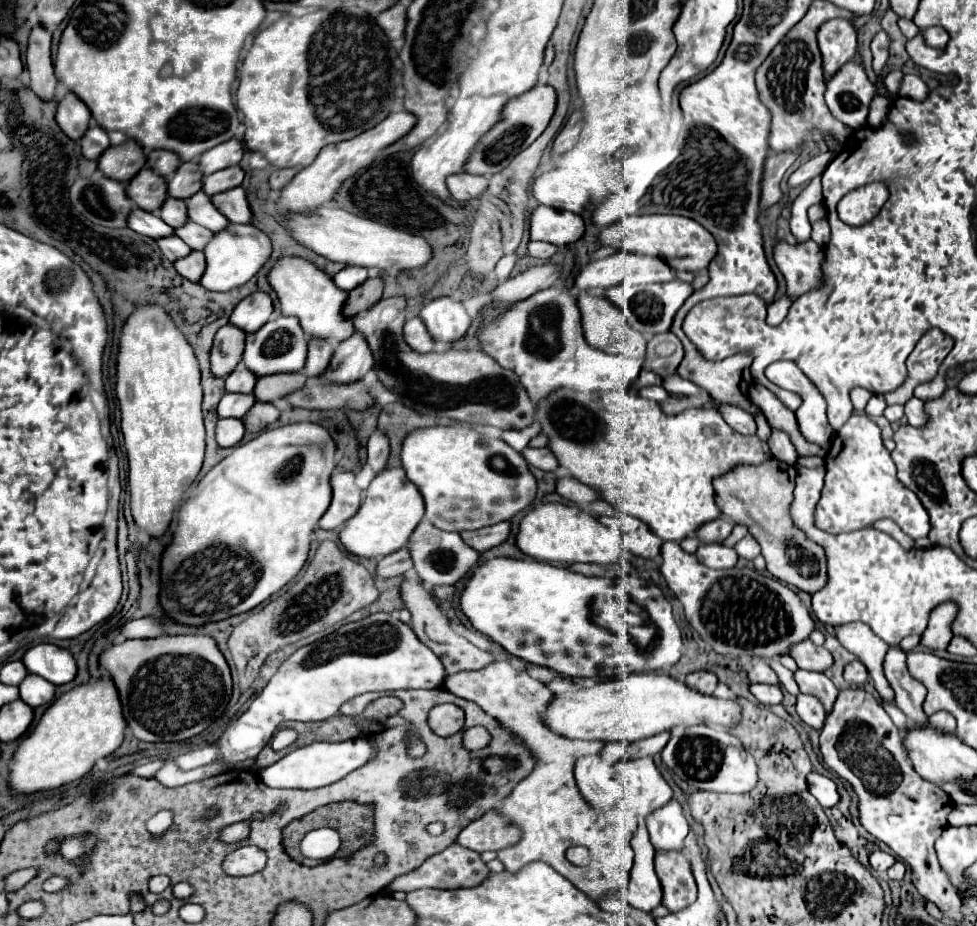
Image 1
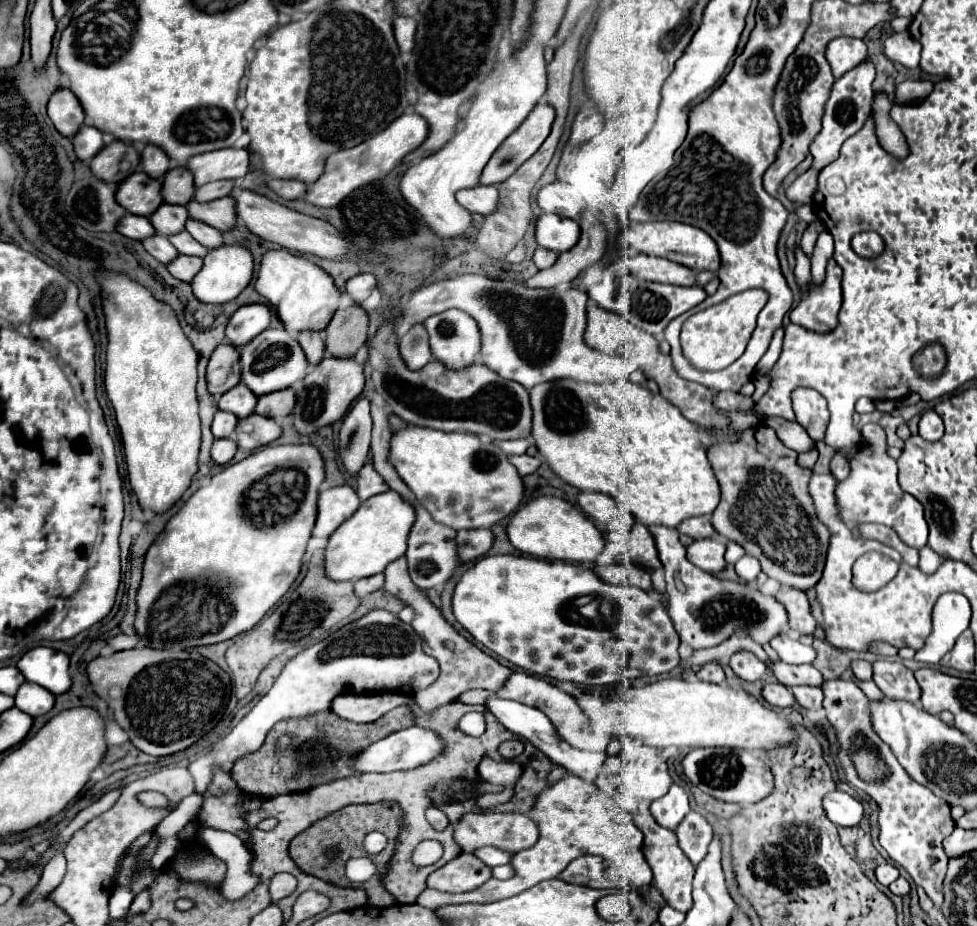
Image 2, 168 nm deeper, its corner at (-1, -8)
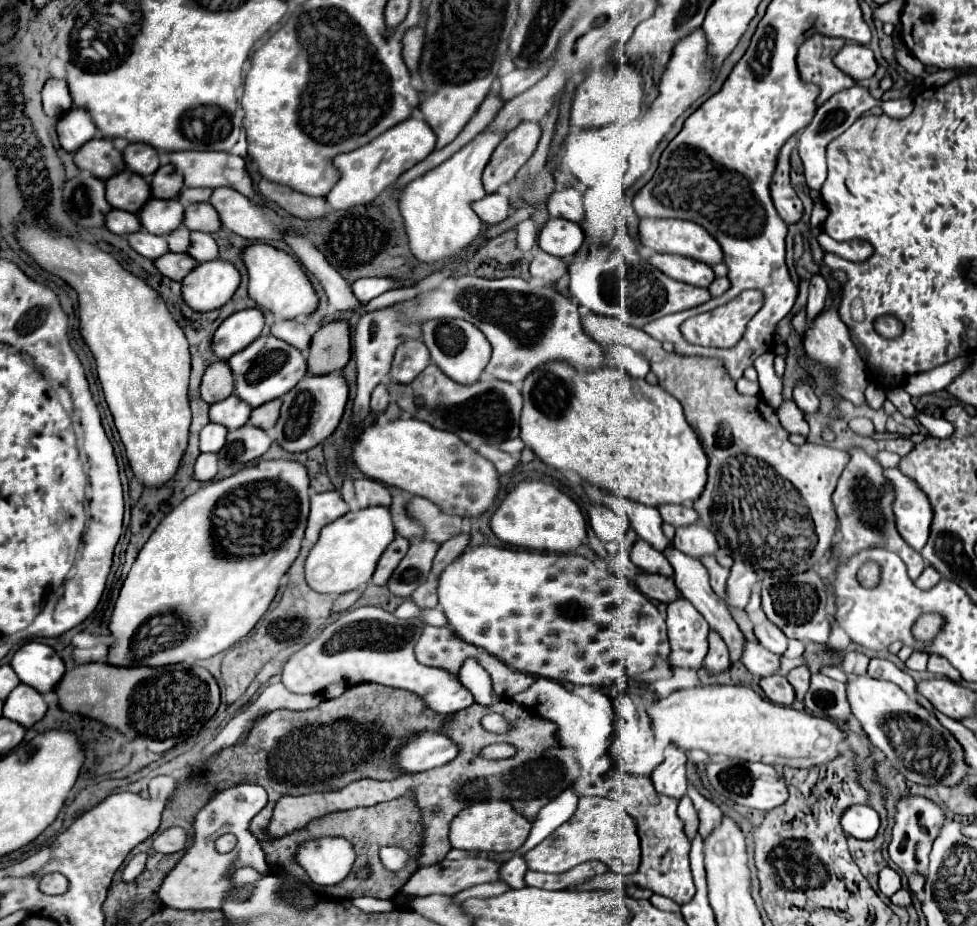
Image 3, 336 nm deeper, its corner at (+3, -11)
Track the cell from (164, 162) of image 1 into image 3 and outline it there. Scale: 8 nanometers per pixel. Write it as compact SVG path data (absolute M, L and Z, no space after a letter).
M131 143L127 145L127 149L123 151L123 159L127 153L127 169L131 169L133 173L139 173L143 177L153 175L159 169L159 153L147 145L147 143Z

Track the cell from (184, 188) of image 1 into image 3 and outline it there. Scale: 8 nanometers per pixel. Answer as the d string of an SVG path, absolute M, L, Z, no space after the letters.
M163 165L155 171L153 181L151 181L151 195L155 199L175 199L179 191L185 187L183 175L175 171L171 165Z

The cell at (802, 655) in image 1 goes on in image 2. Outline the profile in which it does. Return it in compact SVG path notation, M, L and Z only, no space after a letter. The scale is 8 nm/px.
M781 632L771 640L771 648L787 664L809 664L815 660L813 646L805 646L799 640L793 640L789 634Z

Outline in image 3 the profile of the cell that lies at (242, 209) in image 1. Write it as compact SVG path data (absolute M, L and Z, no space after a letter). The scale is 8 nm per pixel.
M195 203L185 207L185 227L191 231L215 233L221 229L221 219L211 203Z

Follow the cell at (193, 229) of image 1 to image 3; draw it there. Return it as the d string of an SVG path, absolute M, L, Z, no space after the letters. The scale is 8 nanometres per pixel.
M181 225L177 231L169 233L167 243L169 243L169 249L173 253L185 253L187 247L189 247L189 231L187 231L187 227Z

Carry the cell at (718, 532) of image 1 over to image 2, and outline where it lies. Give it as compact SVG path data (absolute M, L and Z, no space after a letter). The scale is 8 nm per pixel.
M695 516L695 518L687 518L683 520L683 524L679 524L677 528L681 534L687 534L691 536L693 540L699 540L699 538L707 538L707 536L713 536L715 530L711 528L711 516Z

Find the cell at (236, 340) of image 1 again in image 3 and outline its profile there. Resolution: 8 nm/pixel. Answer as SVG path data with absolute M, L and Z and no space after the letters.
M215 361L207 367L201 381L201 397L205 403L217 403L233 393L233 373L225 361Z

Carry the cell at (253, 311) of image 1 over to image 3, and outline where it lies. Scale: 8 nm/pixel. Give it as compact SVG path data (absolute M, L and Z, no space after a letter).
M243 309L227 317L213 337L213 351L227 361L237 351L253 343L263 331L265 319L259 309Z

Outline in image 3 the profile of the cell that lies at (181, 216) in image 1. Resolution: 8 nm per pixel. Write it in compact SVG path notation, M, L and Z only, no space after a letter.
M151 197L139 211L139 219L143 229L147 229L149 233L169 235L183 223L183 205L177 199L161 201Z

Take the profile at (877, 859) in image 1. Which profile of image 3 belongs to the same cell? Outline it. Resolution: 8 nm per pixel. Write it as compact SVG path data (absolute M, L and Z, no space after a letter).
M885 867L879 871L879 889L881 893L885 893L887 897L891 897L897 889L901 889L901 879L897 875L897 871L893 871L891 867Z

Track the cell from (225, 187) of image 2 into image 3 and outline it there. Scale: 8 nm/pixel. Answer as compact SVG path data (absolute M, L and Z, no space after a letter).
M183 189L177 199L179 199L183 205L189 205L189 203L203 203L203 201L209 201L211 193L213 193L211 189Z

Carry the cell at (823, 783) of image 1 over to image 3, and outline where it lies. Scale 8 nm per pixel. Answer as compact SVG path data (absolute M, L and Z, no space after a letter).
M867 805L847 807L843 819L839 819L843 831L855 839L873 839L879 829L879 815Z

